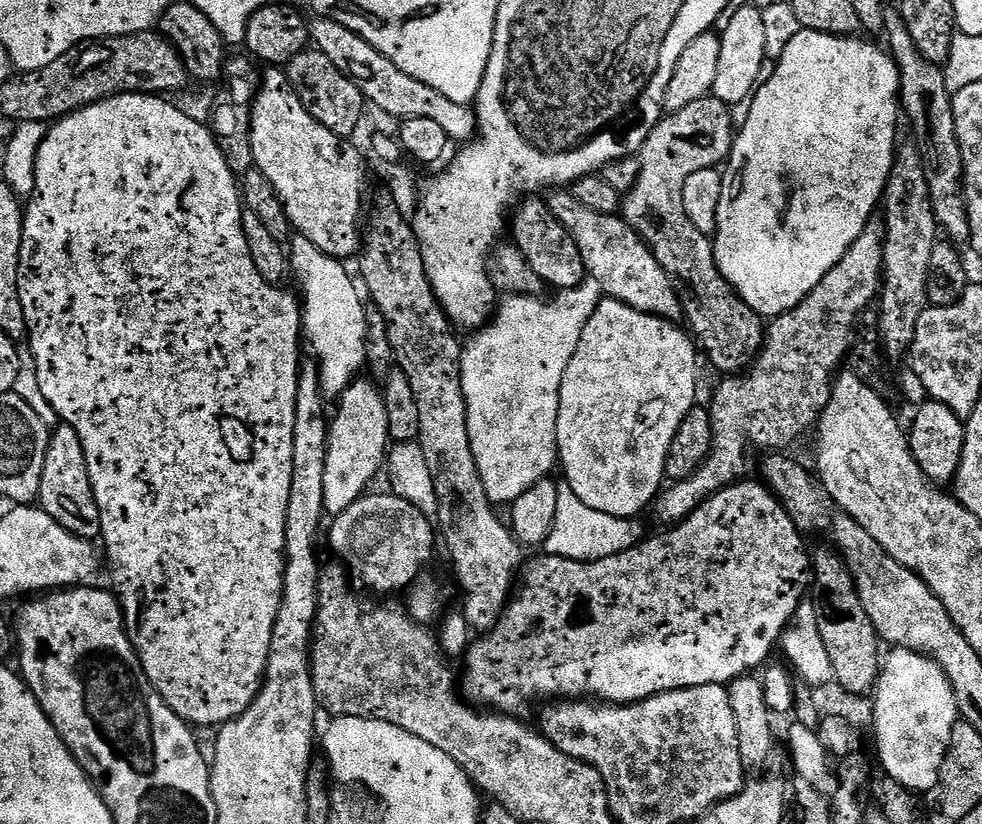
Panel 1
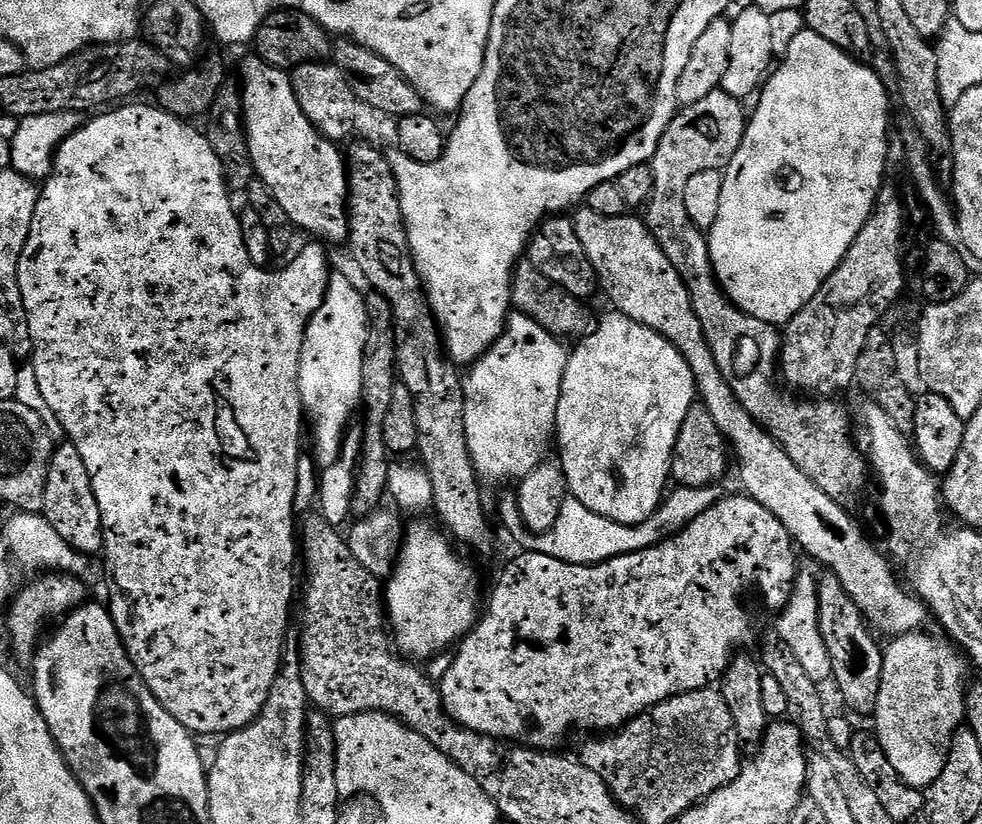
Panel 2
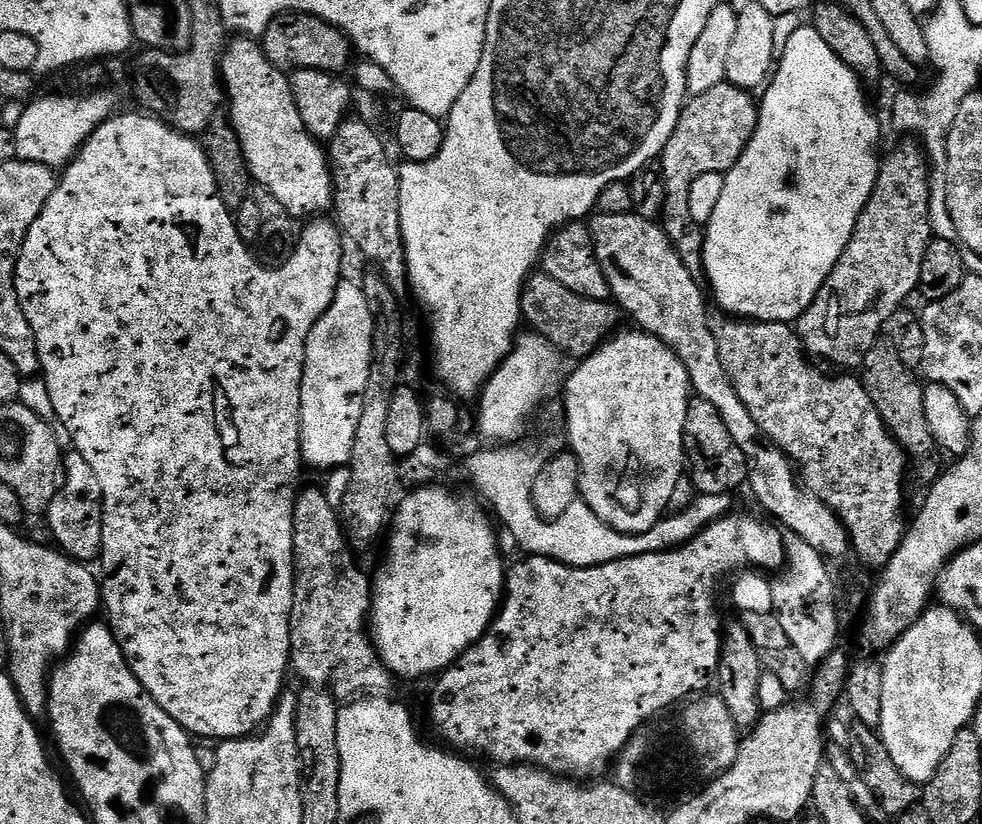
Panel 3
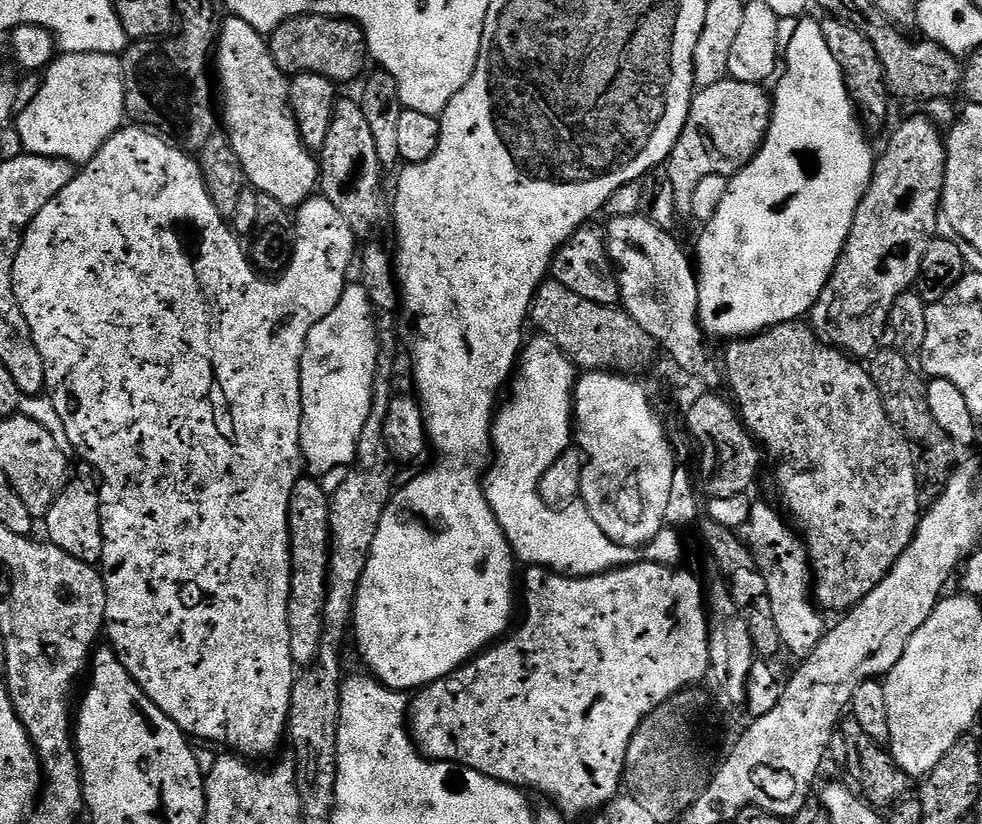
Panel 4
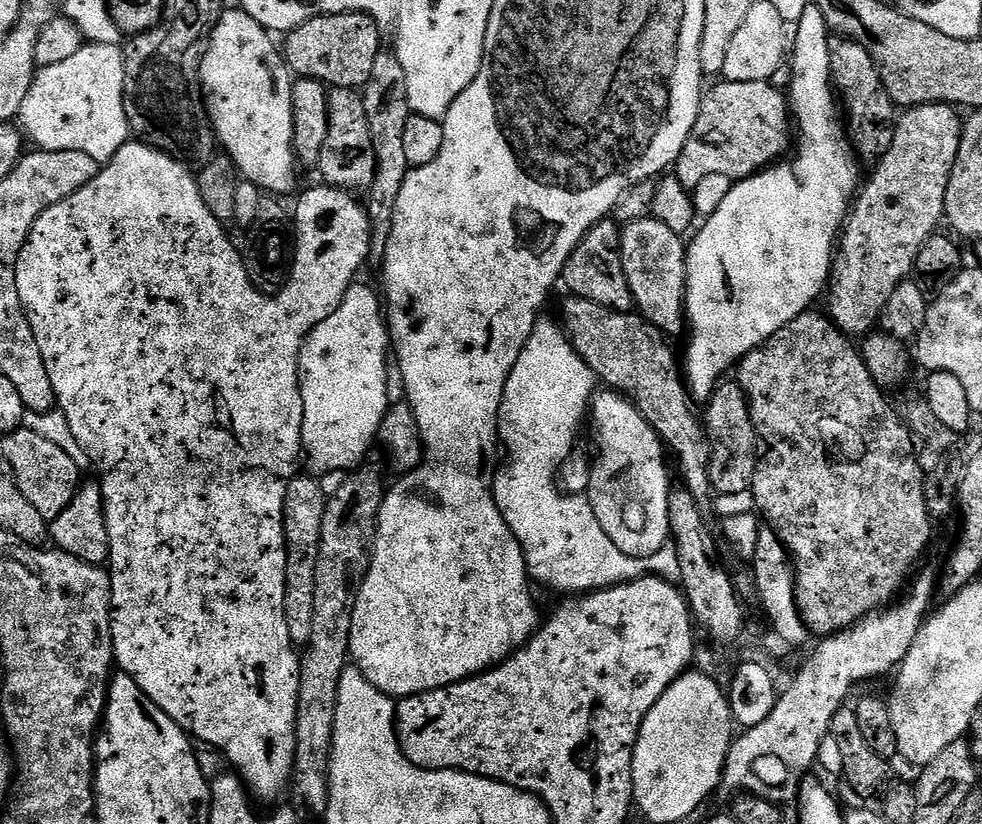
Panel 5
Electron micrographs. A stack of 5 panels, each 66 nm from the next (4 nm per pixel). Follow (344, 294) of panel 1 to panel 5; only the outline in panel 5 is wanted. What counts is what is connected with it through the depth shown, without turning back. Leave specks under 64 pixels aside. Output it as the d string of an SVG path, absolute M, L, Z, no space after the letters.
M361 282L353 283L352 287L348 289L347 294L342 298L342 302L338 306L338 310L334 310L334 314L330 314L330 318L326 318L326 322L322 322L320 325L317 326L314 331L312 331L312 335L308 337L307 340L304 341L304 349L300 351L300 393L302 394L302 406L304 407L304 417L302 418L302 438L304 439L304 447L302 449L303 455L306 457L306 460L309 460L310 463L313 464L314 467L317 468L315 471L317 473L320 472L340 472L339 474L347 473L349 470L355 469L357 466L365 463L366 457L364 456L367 454L368 451L371 450L372 444L374 448L374 441L379 437L380 434L380 423L382 422L382 418L385 414L388 413L388 409L390 407L390 399L388 400L388 356L390 360L390 332L389 329L386 327L386 316L385 313L382 311L382 300L381 297L378 295L377 289L376 292L372 288L367 288L366 285L360 284Z

